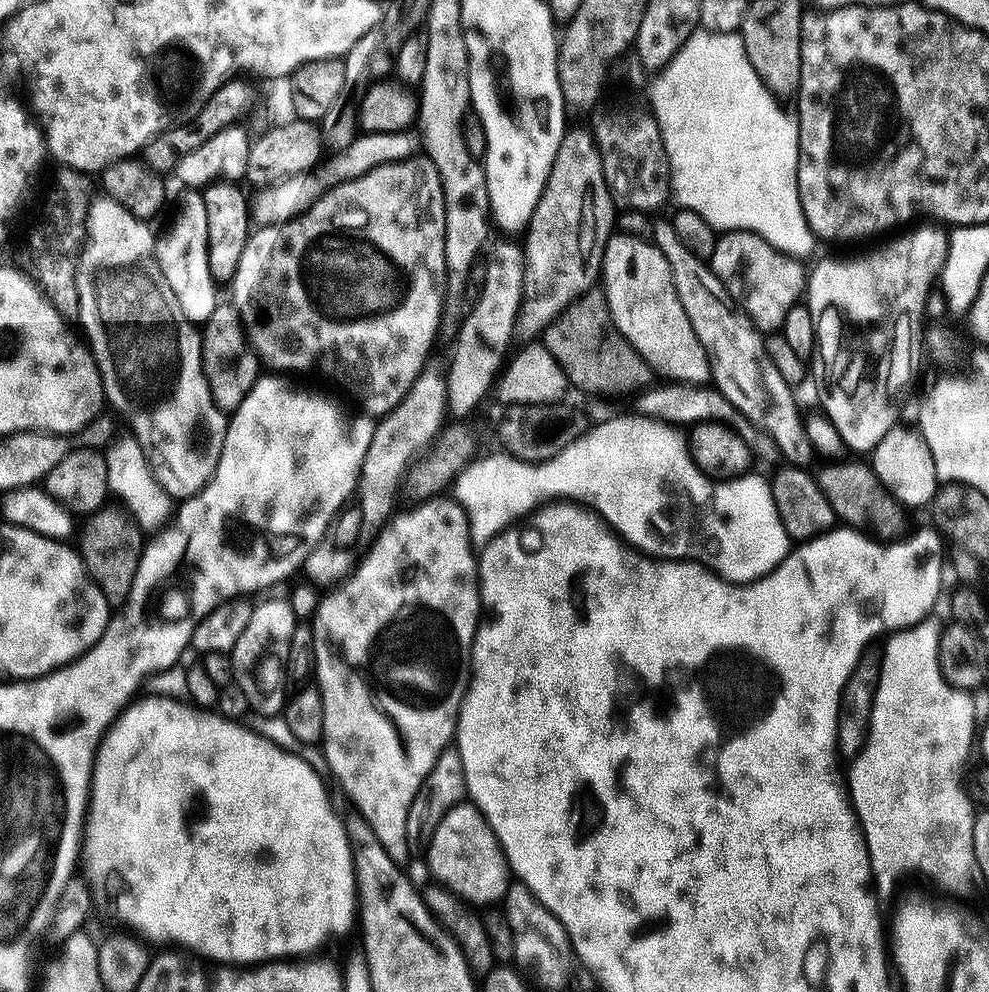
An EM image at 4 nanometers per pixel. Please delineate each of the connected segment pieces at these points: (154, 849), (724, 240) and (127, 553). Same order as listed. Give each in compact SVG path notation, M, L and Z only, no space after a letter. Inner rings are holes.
M148 694L148 695L145 695L145 697L146 697L146 698L145 698L145 700L140 700L140 699L141 699L141 698L136 698L136 699L133 699L133 701L132 701L132 703L131 703L131 704L129 704L129 705L128 705L128 707L127 707L127 708L125 708L125 709L124 709L124 711L123 711L123 712L121 712L121 713L120 713L120 715L119 715L119 716L118 716L118 717L117 717L117 720L116 720L116 722L115 722L115 724L113 724L113 725L112 725L112 727L111 727L111 728L110 728L110 729L109 729L109 732L108 732L108 733L107 733L107 735L106 735L106 736L105 736L105 739L104 739L104 741L103 741L103 743L101 743L101 744L100 744L100 749L99 749L99 751L97 751L97 752L96 752L96 762L95 762L95 766L94 766L94 767L93 767L93 768L92 768L92 790L91 790L91 793L90 793L90 799L89 799L89 801L88 801L88 814L87 814L87 817L86 817L86 825L85 825L85 830L84 830L84 839L83 839L83 841L82 841L82 868L85 868L85 870L86 870L86 871L88 871L88 872L86 872L86 871L84 871L84 872L85 872L85 873L86 873L86 876L87 876L87 879L88 879L88 880L89 880L89 881L91 881L91 883L92 883L92 884L93 884L93 885L96 885L96 886L97 886L97 884L101 884L101 886L102 886L102 887L104 887L104 892L105 892L105 894L106 894L106 895L108 895L108 896L109 896L109 898L110 898L110 899L112 899L112 904L113 904L113 906L114 906L114 907L116 907L116 912L117 912L117 914L118 914L118 915L120 915L120 920L121 920L121 922L122 922L122 923L124 923L124 924L129 924L129 926L130 926L130 927L132 927L132 928L133 928L133 929L132 929L132 928L129 928L129 929L131 929L131 931L132 931L132 932L133 932L133 933L136 933L136 934L139 934L139 935L140 935L140 936L141 936L141 937L143 937L143 939L144 939L144 940L145 940L145 941L148 941L148 940L153 940L153 942L154 942L154 943L156 943L156 944L160 944L160 945L156 945L156 946L179 946L179 947L180 947L180 948L181 948L181 949L184 949L184 950L189 950L189 949L188 949L188 948L193 948L193 950L194 950L194 951L196 951L196 952L197 952L197 954L198 954L198 955L200 955L200 956L205 956L205 958L206 958L206 959L208 959L208 960L216 960L216 961L212 961L212 962L219 962L219 963L220 963L220 964L221 964L221 965L224 965L224 966L259 966L259 965L261 965L261 964L263 964L263 963L265 963L265 962L284 962L284 961L287 961L287 960L288 960L288 959L289 959L289 958L308 958L308 957L311 957L311 956L312 956L312 955L313 955L313 954L316 954L316 953L319 953L319 952L316 952L316 951L318 951L318 950L319 950L319 948L320 948L320 947L322 947L322 946L323 946L323 944L324 944L324 943L326 943L326 942L327 942L327 940L328 940L328 939L330 939L330 938L331 938L331 936L344 936L344 935L346 935L346 934L347 934L347 932L348 932L348 931L350 931L350 930L351 930L351 928L354 928L354 925L355 925L355 924L356 924L356 923L357 923L357 920L358 920L358 897L357 897L357 894L356 894L356 871L355 871L355 870L354 870L354 866L353 866L353 865L352 865L352 843L351 843L351 842L349 842L349 840L348 840L348 831L346 831L346 830L345 830L345 828L344 828L344 820L343 820L343 819L342 819L342 816L339 816L339 814L338 814L338 813L336 813L336 812L335 812L335 810L334 810L334 809L332 809L332 800L331 800L331 798L330 798L330 797L328 797L328 792L327 792L327 790L326 790L326 789L324 789L324 784L323 784L323 782L322 782L322 781L320 781L320 780L322 780L322 776L321 776L321 773L319 773L319 772L317 772L317 771L316 771L316 770L315 770L315 769L313 769L313 768L312 768L312 767L311 767L311 765L309 765L309 764L307 764L307 762L305 762L305 761L303 761L303 760L302 760L302 758L300 758L300 757L296 757L296 756L294 756L294 755L292 755L292 754L291 754L291 753L289 753L289 752L286 752L286 751L284 751L284 750L283 750L283 749L281 749L281 748L280 748L280 747L279 747L279 746L278 746L278 745L275 745L275 744L274 744L274 743L273 743L273 742L271 742L271 741L270 741L270 740L267 740L267 739L265 739L265 737L263 737L263 736L260 736L260 735L257 735L257 734L255 734L255 733L254 733L254 732L253 732L253 731L252 731L252 730L251 730L251 729L249 729L249 731L248 731L248 730L246 730L246 729L244 729L244 728L240 728L240 727L244 727L244 726L241 726L241 725L240 725L240 724L239 724L239 723L237 723L237 721L235 721L235 720L225 720L225 719L224 719L224 717L223 717L223 716L221 716L221 715L219 715L219 714L217 714L217 713L216 713L216 712L215 712L215 711L212 711L212 710L200 710L200 711L197 711L197 709L196 709L196 708L195 708L195 707L192 707L192 706L187 706L187 705L186 705L186 704L185 704L185 703L182 703L182 702L181 702L181 701L179 701L179 700L171 700L171 699L170 699L170 698L162 698L162 697L161 697L161 696L153 696L153 695L151 695L151 694Z
M721 231L716 238L710 267L720 280L735 305L752 320L757 331L776 334L786 322L786 314L801 303L806 292L806 268L794 256L787 256L770 246L753 232Z
M120 510L108 511L93 512L87 517L88 525L84 528L80 544L78 543L78 551L88 575L100 587L109 605L122 606L127 602L130 588L134 586L134 576L138 570L140 556L144 553L146 540L129 515Z

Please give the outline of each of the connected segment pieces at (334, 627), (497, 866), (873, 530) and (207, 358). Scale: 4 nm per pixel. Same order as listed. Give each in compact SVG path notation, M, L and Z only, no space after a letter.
M441 494L430 500L421 500L411 505L409 512L397 511L388 523L376 533L367 545L368 553L359 557L358 563L339 584L329 587L328 592L319 597L316 612L310 617L312 637L314 638L314 680L322 694L322 710L324 711L324 751L327 771L337 772L336 780L342 791L348 795L355 811L374 830L374 838L382 842L382 850L390 854L397 864L407 865L410 860L408 839L406 838L406 814L410 810L410 802L418 794L426 774L434 770L434 762L453 743L456 734L456 719L460 716L460 707L468 689L468 677L472 667L472 643L476 637L476 629L482 623L482 605L480 603L480 578L478 575L478 556L474 551L468 515L464 507L454 498Z
M471 802L455 804L438 822L434 838L430 838L426 861L433 872L435 883L448 888L451 892L467 900L473 906L492 906L503 901L510 883L508 859L504 857L498 838L486 822L480 809Z
M848 459L825 463L825 468L815 473L822 494L826 494L826 502L830 502L837 521L847 527L863 530L884 542L895 541L903 533L900 531L904 528L905 509L888 493L867 463Z
M231 302L217 303L214 314L210 314L210 318L205 320L202 325L200 345L202 346L202 370L206 374L206 386L210 386L210 394L217 406L225 414L231 414L238 406L242 406L242 398L246 398L246 394L250 394L254 382L262 375L260 358L252 349L248 335L244 333L244 323L235 304Z

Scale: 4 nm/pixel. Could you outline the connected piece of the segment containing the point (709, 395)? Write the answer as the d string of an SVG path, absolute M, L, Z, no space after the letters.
M664 382L661 385L661 388L649 386L635 397L635 400L637 399L635 411L639 415L671 426L681 426L680 424L691 426L709 422L724 424L727 428L734 429L742 438L757 463L762 462L774 466L781 461L779 448L770 435L754 427L716 388L699 384L677 384L675 382Z

